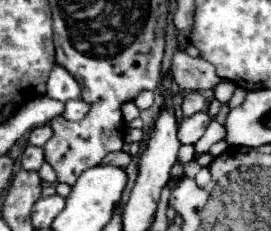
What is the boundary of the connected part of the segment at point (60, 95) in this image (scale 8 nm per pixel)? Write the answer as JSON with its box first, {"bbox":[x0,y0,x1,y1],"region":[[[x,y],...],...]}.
{"bbox":[47,64,81,102],"region":[[[55,64],[55,68],[51,70],[51,76],[47,80],[47,96],[67,102],[67,100],[81,96],[81,86],[63,66]]]}

